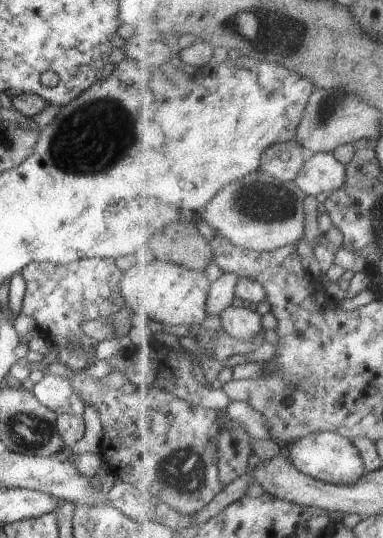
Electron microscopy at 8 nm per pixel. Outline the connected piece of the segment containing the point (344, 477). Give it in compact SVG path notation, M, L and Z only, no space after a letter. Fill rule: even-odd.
M318 432L309 434L306 438L298 438L289 445L294 464L306 474L321 481L336 484L336 486L352 486L358 484L366 474L366 460L353 439L337 432Z

